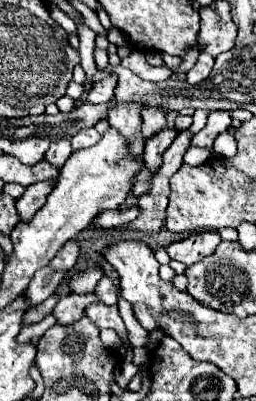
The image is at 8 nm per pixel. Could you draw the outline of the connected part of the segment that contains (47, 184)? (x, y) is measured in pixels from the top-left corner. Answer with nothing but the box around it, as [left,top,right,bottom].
[17,179,57,221]

